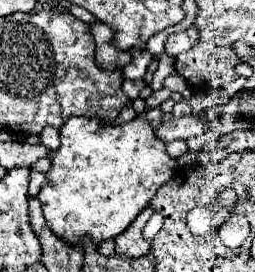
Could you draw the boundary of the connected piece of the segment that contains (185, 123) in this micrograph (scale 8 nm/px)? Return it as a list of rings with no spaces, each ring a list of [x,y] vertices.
[[[189,114],[183,118],[171,118],[169,122],[159,124],[159,128],[155,128],[157,138],[161,138],[161,142],[169,144],[171,140],[187,140],[191,136],[201,136],[207,130],[205,124],[205,114]]]

